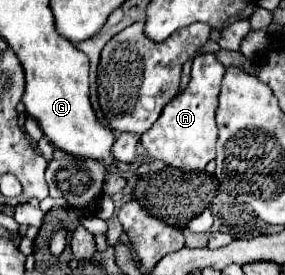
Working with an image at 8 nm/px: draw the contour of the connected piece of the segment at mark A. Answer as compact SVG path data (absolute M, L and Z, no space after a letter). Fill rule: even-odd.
M203 54L193 60L189 86L163 108L159 120L141 136L141 144L151 158L159 158L173 168L189 172L205 170L205 166L215 158L215 110L223 74L225 66L213 54Z

